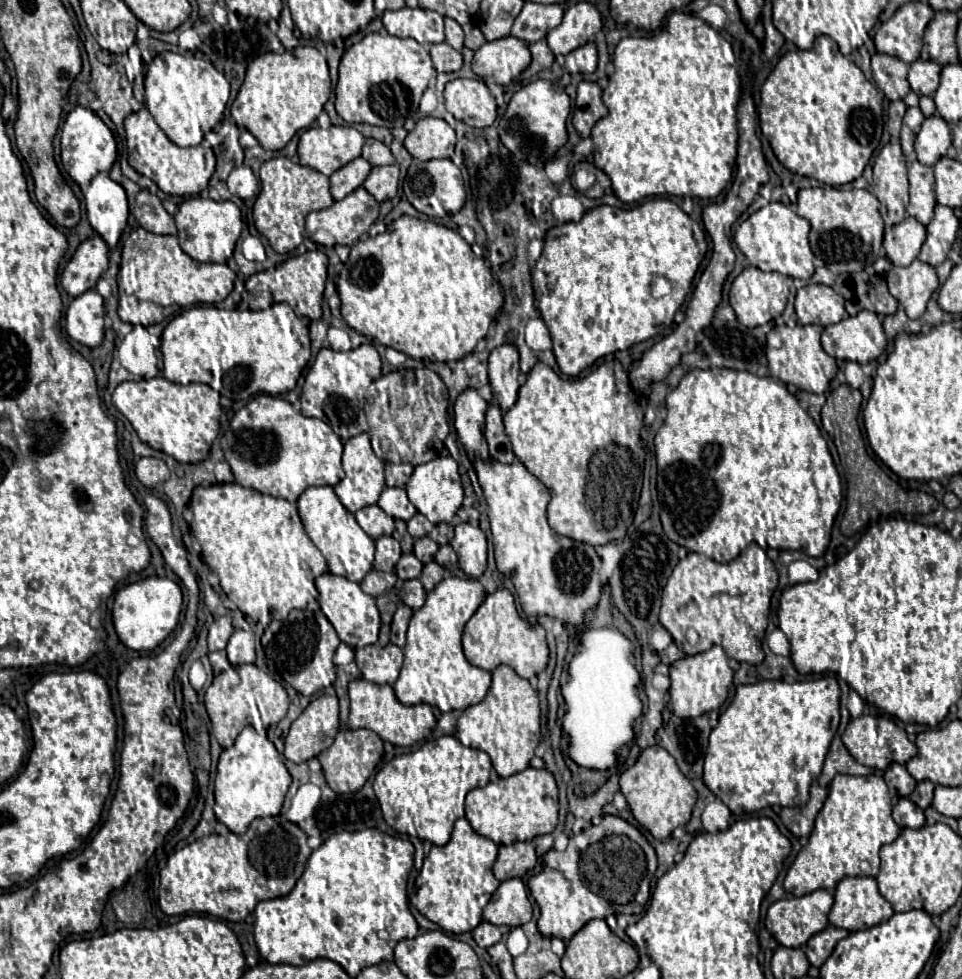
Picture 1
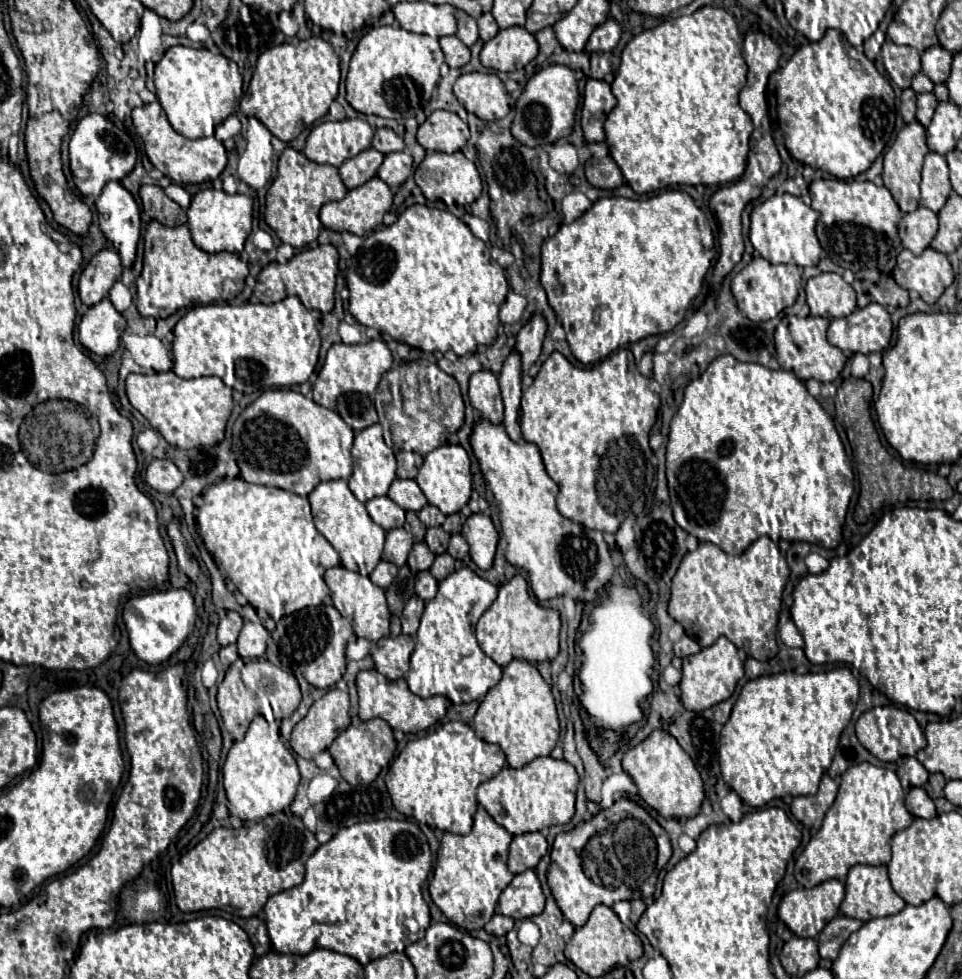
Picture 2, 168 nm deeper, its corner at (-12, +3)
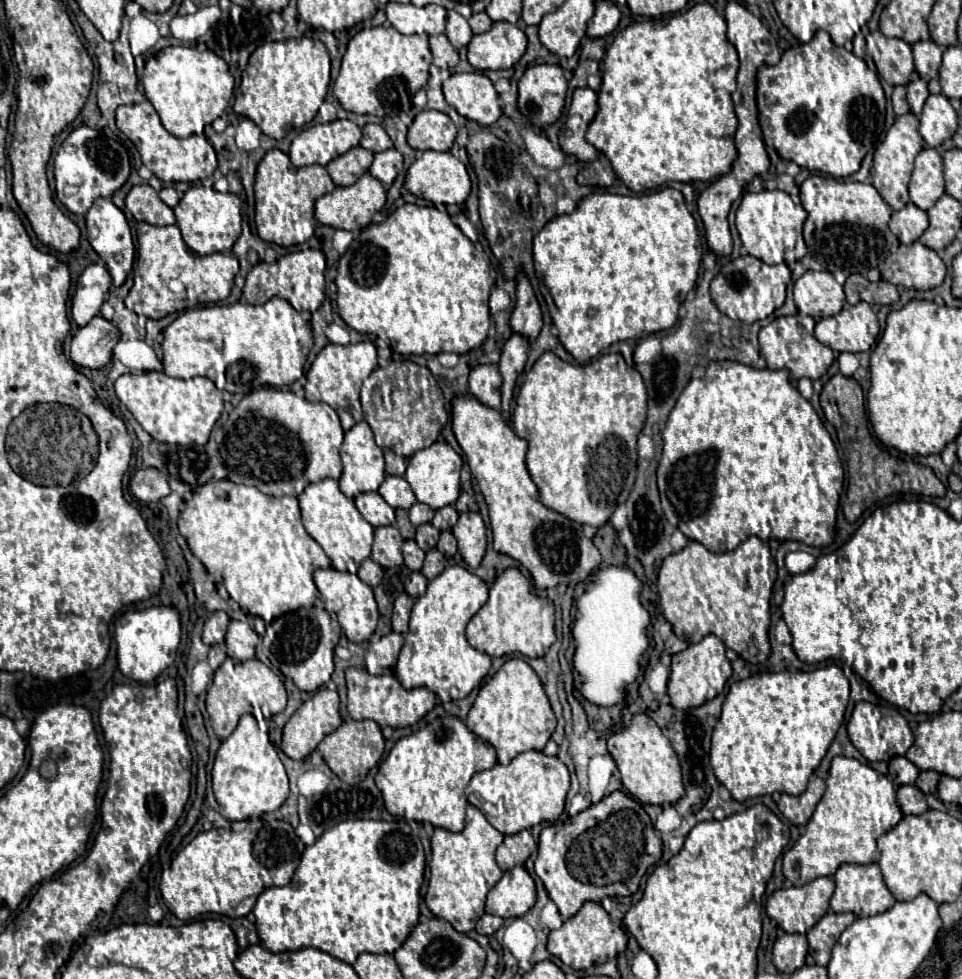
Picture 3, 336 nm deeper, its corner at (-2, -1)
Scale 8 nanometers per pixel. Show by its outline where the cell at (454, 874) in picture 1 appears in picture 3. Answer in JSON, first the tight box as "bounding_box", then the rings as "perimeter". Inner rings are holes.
{"bounding_box":[425,806,503,934],"perimeter":[[[475,806],[467,808],[467,824],[461,832],[455,834],[443,828],[435,828],[431,838],[431,878],[425,904],[437,918],[447,920],[461,934],[467,934],[475,928],[477,920],[485,914],[485,896],[489,888],[495,886],[503,876],[495,862],[495,850],[501,842],[503,834],[495,830]]]}

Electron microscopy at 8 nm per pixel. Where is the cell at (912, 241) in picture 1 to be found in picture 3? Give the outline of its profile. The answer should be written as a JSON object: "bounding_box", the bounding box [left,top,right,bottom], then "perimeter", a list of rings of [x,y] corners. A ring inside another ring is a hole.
{"bounding_box":[891,202,929,246],"perimeter":[[[909,202],[905,208],[901,208],[899,212],[893,212],[891,216],[891,232],[897,236],[897,240],[905,246],[913,244],[915,240],[919,240],[919,236],[927,230],[929,220],[927,214],[917,208],[913,202]]]}

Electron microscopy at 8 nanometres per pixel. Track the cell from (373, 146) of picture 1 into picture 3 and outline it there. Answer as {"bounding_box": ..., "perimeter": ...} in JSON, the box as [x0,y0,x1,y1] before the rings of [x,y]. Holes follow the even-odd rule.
{"bounding_box":[361,124,393,154],"perimeter":[[[367,124],[367,126],[363,126],[361,146],[367,148],[367,150],[371,150],[373,154],[377,154],[377,152],[383,152],[383,150],[393,148],[393,142],[391,142],[391,138],[387,136],[387,132],[381,126]]]}

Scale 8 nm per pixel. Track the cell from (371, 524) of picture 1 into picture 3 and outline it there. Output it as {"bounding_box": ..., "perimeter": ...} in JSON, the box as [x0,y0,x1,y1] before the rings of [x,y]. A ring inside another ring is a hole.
{"bounding_box":[355,492,395,528],"perimeter":[[[365,492],[363,496],[357,496],[355,506],[373,528],[395,522],[395,510],[377,492]]]}

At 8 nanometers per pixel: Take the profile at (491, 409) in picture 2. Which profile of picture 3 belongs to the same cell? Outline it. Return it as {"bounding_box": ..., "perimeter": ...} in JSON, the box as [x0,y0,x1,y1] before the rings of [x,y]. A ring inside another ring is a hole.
{"bounding_box":[469,364,501,410],"perimeter":[[[495,364],[475,366],[469,374],[469,394],[477,398],[481,404],[491,406],[495,410],[499,410],[501,404],[499,386],[501,386],[501,376]]]}

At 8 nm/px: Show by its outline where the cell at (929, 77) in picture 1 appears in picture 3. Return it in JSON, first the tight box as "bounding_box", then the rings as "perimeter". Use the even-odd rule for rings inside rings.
{"bounding_box":[913,40,943,82],"perimeter":[[[933,40],[913,44],[913,58],[915,58],[915,70],[917,74],[929,82],[939,76],[939,66],[941,66],[941,54],[943,48],[939,48]]]}

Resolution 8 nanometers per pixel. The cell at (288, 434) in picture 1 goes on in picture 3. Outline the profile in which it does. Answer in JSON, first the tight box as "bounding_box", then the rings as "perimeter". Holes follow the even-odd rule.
{"bounding_box":[225,388,343,496],"perimeter":[[[259,388],[249,392],[225,422],[231,434],[225,440],[229,458],[227,470],[243,476],[249,486],[269,496],[299,496],[307,484],[325,478],[339,480],[343,466],[339,448],[343,428],[337,414],[327,404],[313,404],[293,392]]]}

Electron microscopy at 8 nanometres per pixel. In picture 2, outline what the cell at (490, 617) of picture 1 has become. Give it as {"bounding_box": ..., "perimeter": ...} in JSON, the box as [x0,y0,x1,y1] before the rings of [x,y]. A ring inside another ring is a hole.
{"bounding_box":[475,574,561,666],"perimeter":[[[521,574],[513,576],[499,588],[497,600],[485,610],[485,614],[479,618],[475,626],[481,650],[487,656],[491,656],[499,666],[507,666],[513,658],[529,662],[553,660],[559,652],[559,630],[561,630],[559,612],[553,608],[543,608],[531,598],[527,580]]]}

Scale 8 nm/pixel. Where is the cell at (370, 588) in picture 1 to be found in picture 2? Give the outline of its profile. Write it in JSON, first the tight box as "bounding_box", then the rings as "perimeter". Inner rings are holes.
{"bounding_box":[369,560,397,588],"perimeter":[[[381,560],[375,566],[375,570],[369,574],[373,584],[377,584],[379,588],[387,588],[395,576],[397,576],[397,566],[393,562],[387,562],[387,560]]]}

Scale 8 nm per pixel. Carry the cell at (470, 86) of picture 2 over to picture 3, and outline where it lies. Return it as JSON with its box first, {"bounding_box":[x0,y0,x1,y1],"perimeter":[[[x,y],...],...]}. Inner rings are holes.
{"bounding_box":[443,74,501,126],"perimeter":[[[453,74],[443,82],[445,100],[467,120],[491,126],[499,120],[501,104],[491,80],[481,74]]]}

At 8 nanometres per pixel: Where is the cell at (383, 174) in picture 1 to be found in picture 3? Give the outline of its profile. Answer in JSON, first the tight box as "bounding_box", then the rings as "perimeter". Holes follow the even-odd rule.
{"bounding_box":[369,148,403,188],"perimeter":[[[389,148],[387,152],[375,154],[369,174],[381,180],[385,188],[389,188],[401,170],[403,170],[403,156],[395,148]]]}

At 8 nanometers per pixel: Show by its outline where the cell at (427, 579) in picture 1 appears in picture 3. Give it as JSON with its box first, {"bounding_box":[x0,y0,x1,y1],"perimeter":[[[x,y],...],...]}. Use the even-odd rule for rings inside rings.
{"bounding_box":[421,548,447,580],"perimeter":[[[431,548],[431,550],[427,552],[427,558],[425,558],[425,564],[423,564],[421,572],[423,572],[423,576],[425,576],[427,580],[433,580],[435,576],[439,576],[439,574],[445,570],[445,566],[447,566],[445,556],[443,556],[437,548]]]}

